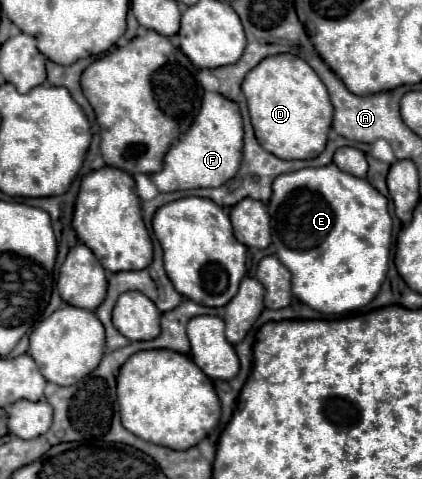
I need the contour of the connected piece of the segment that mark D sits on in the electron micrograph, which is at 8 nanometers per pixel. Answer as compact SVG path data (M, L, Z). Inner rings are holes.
M272 55L260 61L242 83L250 121L260 145L280 159L314 159L324 151L332 123L328 91L314 69L296 55Z

